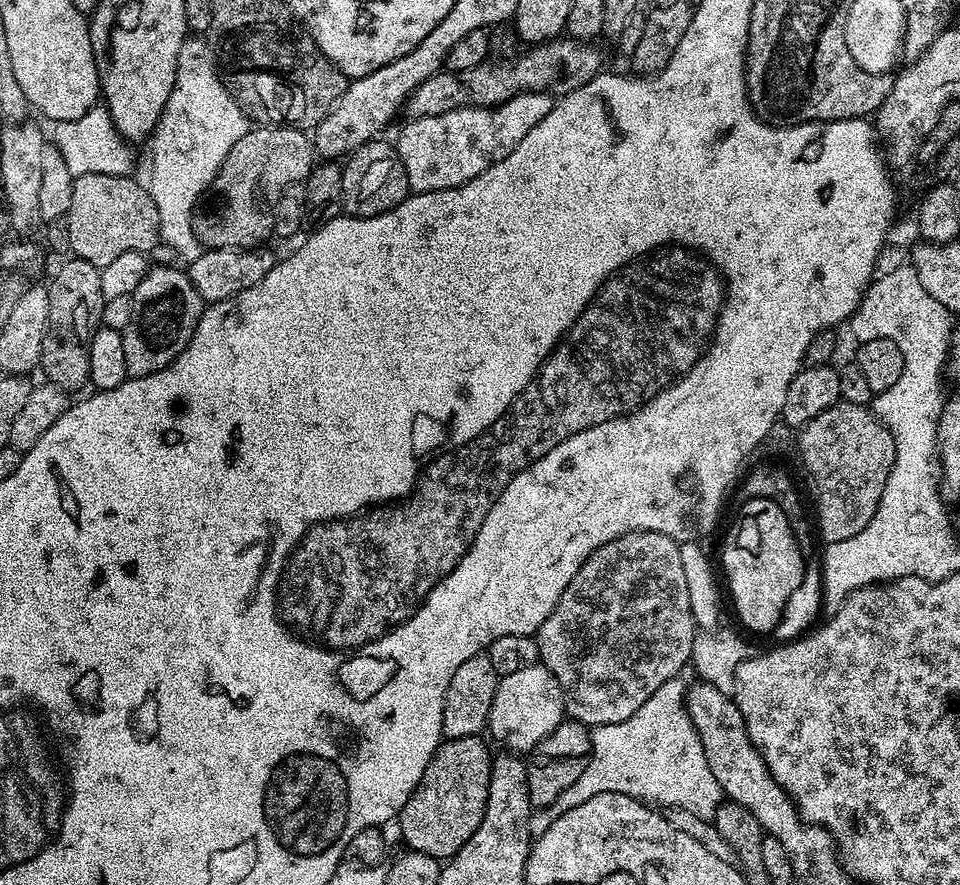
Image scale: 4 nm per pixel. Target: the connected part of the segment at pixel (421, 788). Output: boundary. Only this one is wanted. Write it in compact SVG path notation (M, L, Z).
M480 736L445 739L430 758L430 766L426 766L426 774L422 774L418 786L412 792L406 806L402 806L398 817L400 836L408 843L407 847L411 851L421 852L444 862L456 856L458 850L462 850L462 846L466 846L466 842L470 842L474 830L478 830L478 826L486 814L486 798L490 790L494 759L493 753L488 753L488 748L482 741Z

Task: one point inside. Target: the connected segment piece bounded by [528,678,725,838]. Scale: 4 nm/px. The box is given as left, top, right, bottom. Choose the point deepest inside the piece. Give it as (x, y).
(655, 756)

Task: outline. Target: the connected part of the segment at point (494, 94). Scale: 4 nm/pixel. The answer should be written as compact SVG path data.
M557 38L529 47L525 56L516 56L501 64L485 62L469 72L441 70L413 90L406 105L407 115L417 120L459 108L496 108L523 92L547 92L556 98L565 96L578 90L578 86L586 86L605 67L603 54L592 44L595 43L580 38Z

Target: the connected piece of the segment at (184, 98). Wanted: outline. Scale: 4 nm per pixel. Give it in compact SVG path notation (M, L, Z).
M204 38L185 39L176 63L176 77L170 98L150 137L152 173L146 179L148 193L158 206L160 244L190 262L202 251L192 229L192 212L214 182L234 142L248 133L250 121L226 90L218 71L211 43Z

